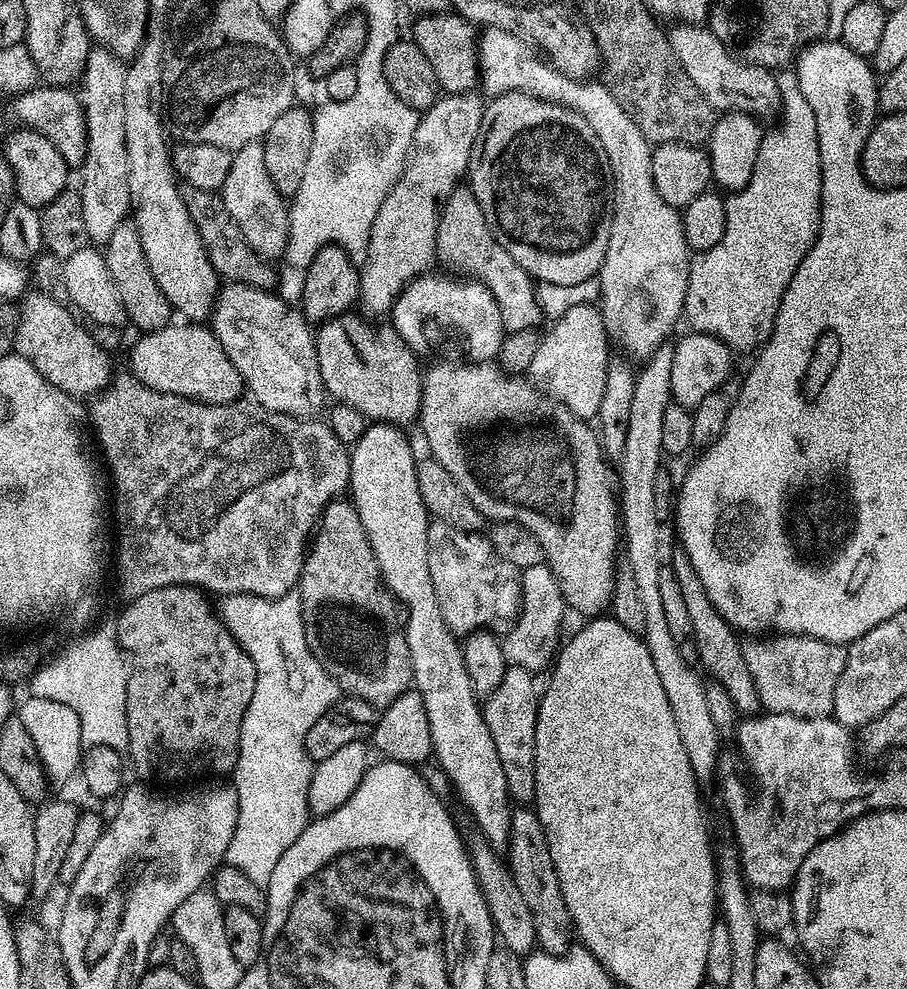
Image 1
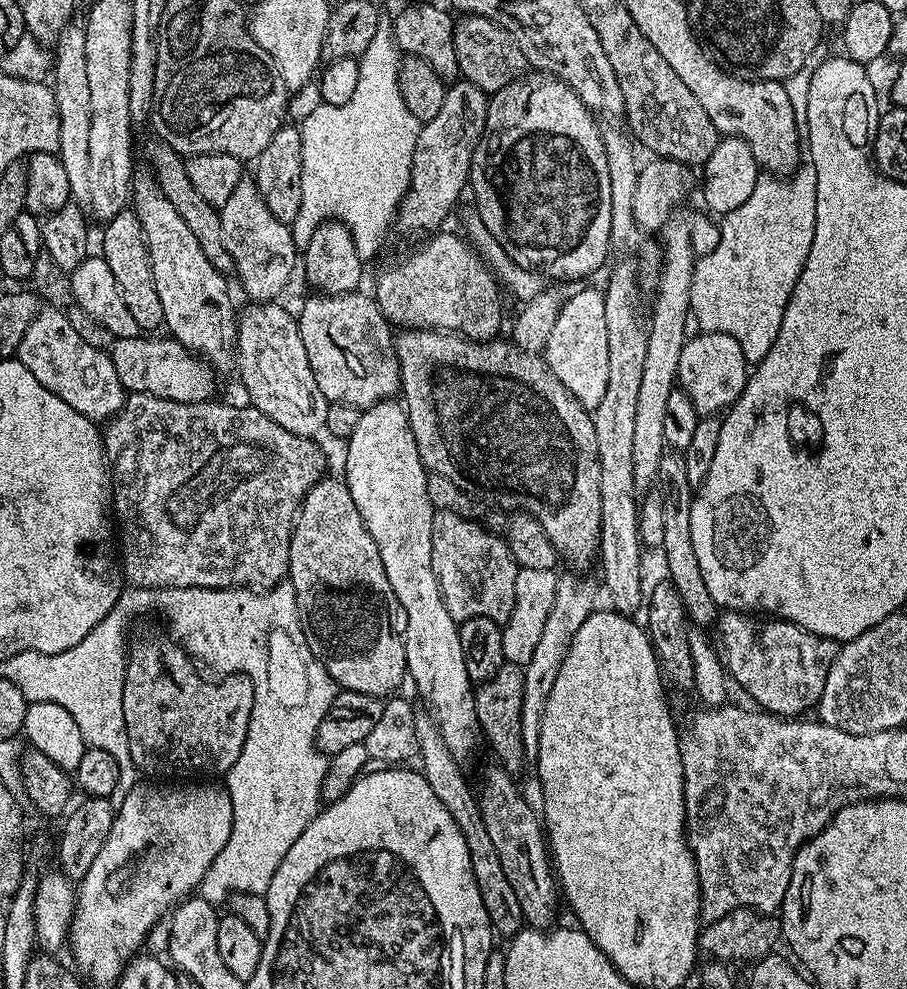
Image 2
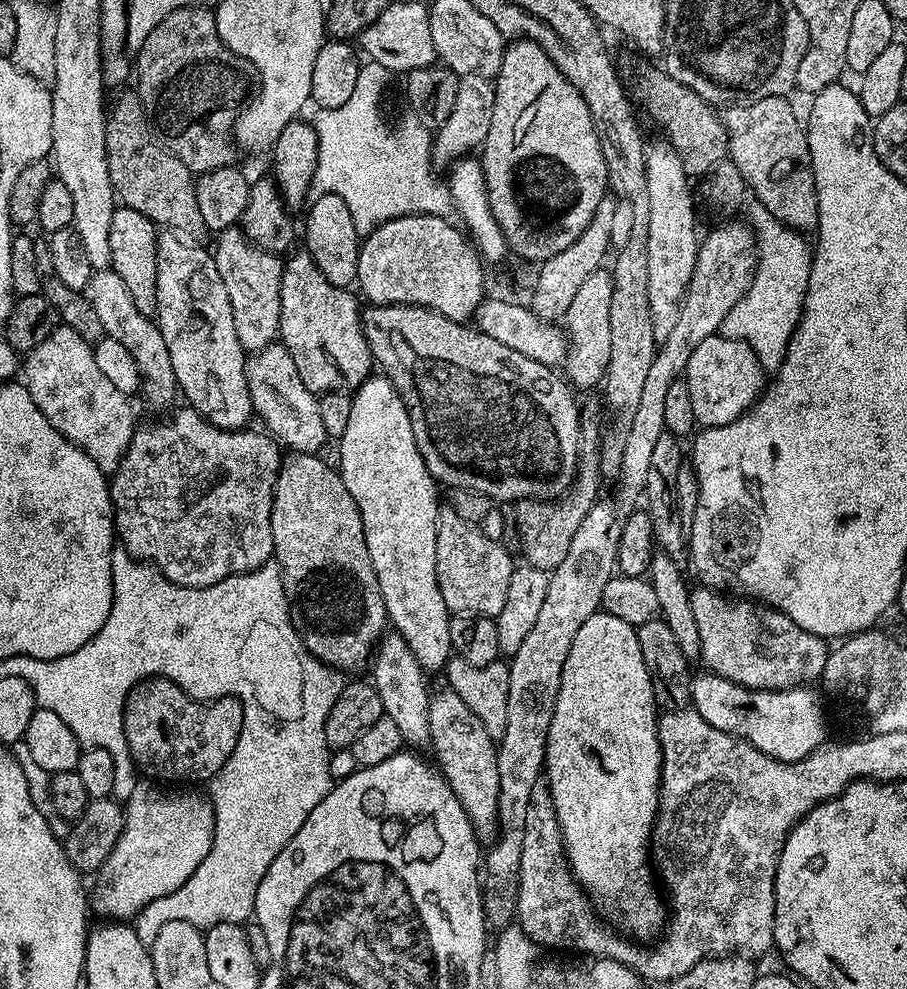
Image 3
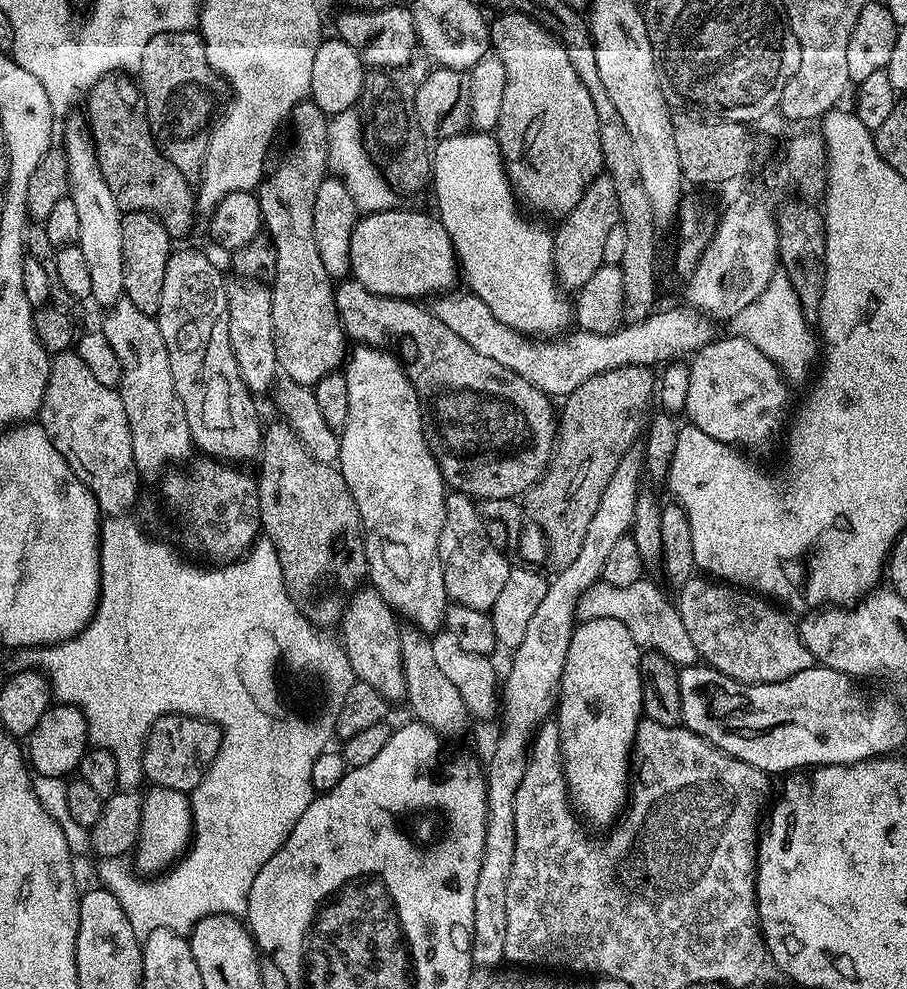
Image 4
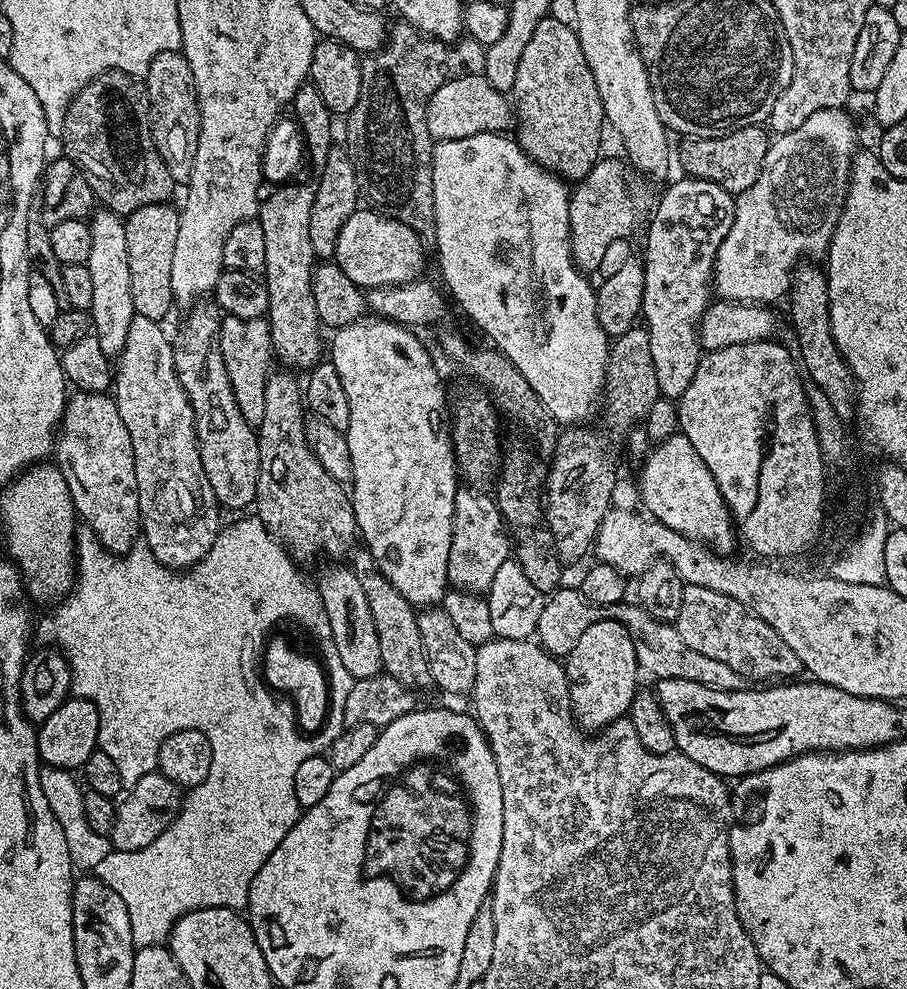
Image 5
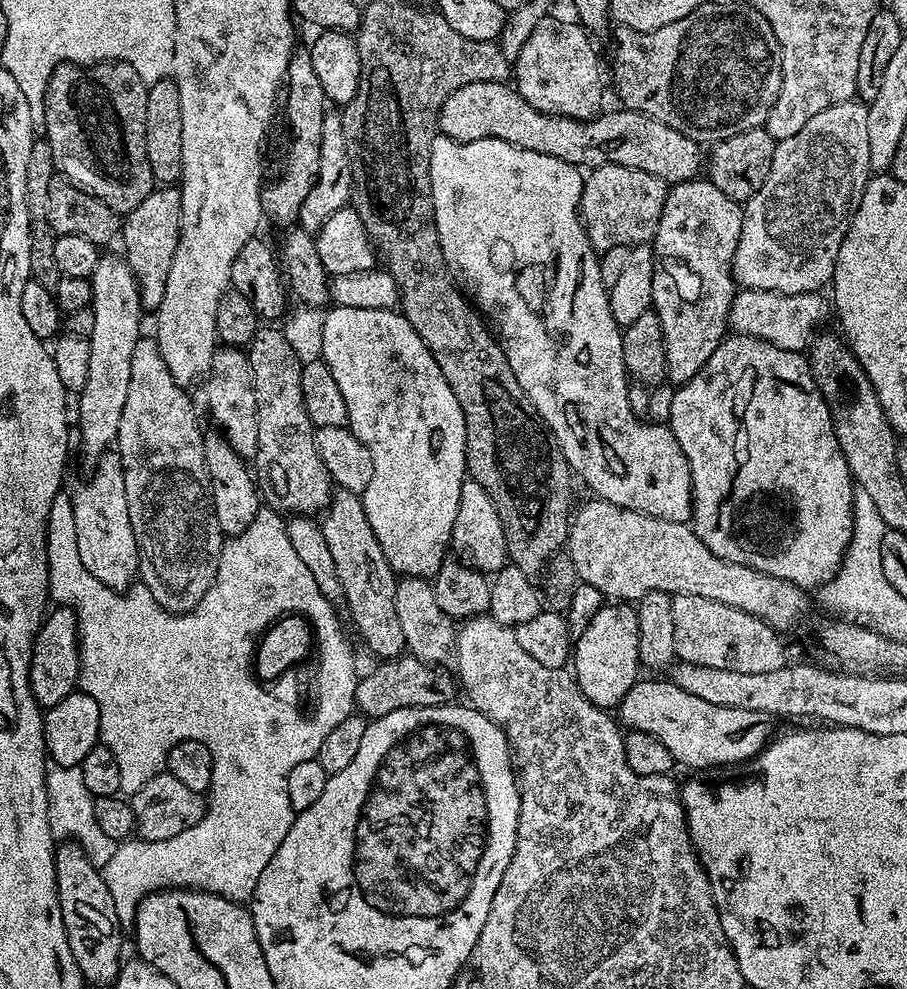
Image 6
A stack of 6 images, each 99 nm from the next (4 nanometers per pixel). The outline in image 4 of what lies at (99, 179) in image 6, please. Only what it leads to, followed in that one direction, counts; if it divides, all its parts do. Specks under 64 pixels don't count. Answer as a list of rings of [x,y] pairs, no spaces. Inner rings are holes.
[[[111,72],[104,76],[93,88],[86,93],[86,104],[88,100],[88,112],[86,111],[86,123],[88,131],[92,134],[92,141],[96,144],[96,157],[98,166],[102,170],[102,178],[106,178],[106,186],[118,198],[121,209],[124,212],[149,212],[156,216],[166,226],[166,230],[174,238],[188,236],[192,227],[196,224],[198,209],[196,207],[196,194],[189,177],[174,166],[162,153],[152,137],[152,131],[148,125],[148,111],[144,95],[140,93],[140,85],[131,75],[122,72]]]

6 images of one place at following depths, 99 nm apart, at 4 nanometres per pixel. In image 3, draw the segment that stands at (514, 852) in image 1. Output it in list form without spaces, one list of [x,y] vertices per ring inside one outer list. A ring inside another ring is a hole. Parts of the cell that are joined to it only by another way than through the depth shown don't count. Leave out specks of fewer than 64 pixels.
[[[447,686],[441,688],[441,692],[433,691],[428,698],[430,734],[432,735],[430,748],[436,751],[437,761],[435,760],[435,763],[438,765],[438,771],[450,786],[450,790],[458,798],[458,802],[462,802],[462,810],[466,810],[466,814],[470,818],[472,828],[476,832],[477,837],[481,841],[492,842],[498,835],[498,744],[497,741],[490,738],[490,734],[486,734],[486,726],[482,726],[482,721],[479,720],[478,714],[474,714],[474,710],[470,710],[470,706],[466,706],[466,702],[462,702],[462,698],[458,698],[458,694],[454,694],[452,689]]]

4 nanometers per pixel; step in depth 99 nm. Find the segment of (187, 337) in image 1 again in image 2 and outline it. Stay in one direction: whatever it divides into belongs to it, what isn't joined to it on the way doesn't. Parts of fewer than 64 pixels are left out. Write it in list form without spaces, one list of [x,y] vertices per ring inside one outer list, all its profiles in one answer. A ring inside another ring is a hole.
[[[144,334],[113,339],[110,355],[125,393],[145,392],[151,396],[187,404],[210,400],[217,395],[216,380],[211,372],[213,369],[203,359],[197,358],[171,338],[152,339],[156,338],[149,338]]]

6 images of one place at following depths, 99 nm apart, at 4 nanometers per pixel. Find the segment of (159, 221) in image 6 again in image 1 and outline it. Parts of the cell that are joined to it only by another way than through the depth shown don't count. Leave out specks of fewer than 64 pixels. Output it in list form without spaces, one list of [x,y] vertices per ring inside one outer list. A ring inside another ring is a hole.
[[[135,219],[123,220],[110,234],[108,243],[102,248],[106,258],[106,266],[110,270],[110,278],[114,278],[114,286],[118,286],[118,294],[122,294],[122,306],[126,306],[126,314],[131,327],[140,328],[141,333],[156,332],[165,328],[174,316],[171,302],[158,290],[158,282],[154,282],[154,274],[150,274],[150,266],[146,262],[146,254],[142,250],[142,238],[136,229]]]

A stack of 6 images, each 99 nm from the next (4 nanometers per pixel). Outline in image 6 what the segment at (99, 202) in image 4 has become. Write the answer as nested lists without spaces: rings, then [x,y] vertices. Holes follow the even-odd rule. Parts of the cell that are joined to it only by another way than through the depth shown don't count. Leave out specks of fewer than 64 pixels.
[[[101,255],[90,279],[94,330],[86,338],[90,346],[90,371],[86,374],[86,386],[78,394],[80,444],[84,447],[86,455],[100,458],[115,445],[116,435],[120,429],[122,410],[126,406],[130,390],[130,358],[134,358],[134,346],[142,338],[142,309],[136,276],[123,255]]]

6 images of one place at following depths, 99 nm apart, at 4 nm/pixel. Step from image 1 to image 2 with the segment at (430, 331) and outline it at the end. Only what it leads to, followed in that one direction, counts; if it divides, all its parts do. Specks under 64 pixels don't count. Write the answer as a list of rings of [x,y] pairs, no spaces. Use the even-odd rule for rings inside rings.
[[[444,231],[429,235],[409,260],[386,269],[376,280],[374,299],[397,329],[459,330],[469,340],[487,342],[500,328],[497,277],[463,235]]]

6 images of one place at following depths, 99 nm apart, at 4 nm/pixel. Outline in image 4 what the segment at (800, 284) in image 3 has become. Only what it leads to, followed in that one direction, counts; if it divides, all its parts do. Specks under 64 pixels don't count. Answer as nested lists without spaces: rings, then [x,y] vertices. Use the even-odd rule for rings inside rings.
[[[777,270],[770,278],[766,290],[746,306],[746,310],[738,310],[730,318],[731,335],[741,336],[750,346],[758,346],[774,366],[786,374],[789,385],[796,386],[808,376],[812,363],[818,360],[818,340],[810,329],[810,322],[805,319],[802,306],[798,302],[798,294],[794,286],[790,286],[790,278],[782,270]]]

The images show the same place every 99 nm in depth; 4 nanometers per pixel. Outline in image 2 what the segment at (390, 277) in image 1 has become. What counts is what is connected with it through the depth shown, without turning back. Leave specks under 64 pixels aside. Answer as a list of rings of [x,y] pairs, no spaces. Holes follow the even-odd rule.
[[[460,78],[456,82],[453,88],[451,85],[445,91],[442,110],[438,110],[434,118],[423,121],[418,134],[412,155],[410,182],[394,221],[395,227],[404,232],[435,233],[443,225],[440,223],[451,214],[456,199],[463,192],[465,195],[469,187],[468,175],[486,122],[490,96],[466,79]]]

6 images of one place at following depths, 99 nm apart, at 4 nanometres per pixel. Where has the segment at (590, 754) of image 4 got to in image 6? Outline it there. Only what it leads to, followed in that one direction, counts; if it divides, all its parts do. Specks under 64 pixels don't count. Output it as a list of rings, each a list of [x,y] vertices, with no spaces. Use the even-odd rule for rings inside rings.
[[[608,602],[598,610],[586,630],[574,640],[574,675],[576,684],[591,704],[612,710],[634,686],[641,671],[638,654],[638,618],[635,607],[628,602]]]

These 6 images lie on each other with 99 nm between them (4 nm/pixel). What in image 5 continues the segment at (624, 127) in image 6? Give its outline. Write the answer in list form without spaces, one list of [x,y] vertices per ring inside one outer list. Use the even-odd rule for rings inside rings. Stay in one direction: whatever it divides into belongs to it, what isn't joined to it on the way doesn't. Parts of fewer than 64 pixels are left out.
[[[465,74],[438,86],[426,106],[426,126],[436,142],[470,138],[479,132],[504,134],[513,124],[514,108],[509,97],[494,90],[494,86],[490,86],[490,82],[482,74]]]

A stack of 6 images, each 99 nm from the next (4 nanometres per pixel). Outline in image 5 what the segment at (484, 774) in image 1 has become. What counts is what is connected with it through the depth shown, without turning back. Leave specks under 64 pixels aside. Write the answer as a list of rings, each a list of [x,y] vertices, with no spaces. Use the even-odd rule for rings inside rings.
[[[365,318],[347,324],[345,328],[337,328],[331,333],[332,353],[330,359],[334,370],[338,370],[338,378],[342,378],[342,387],[346,389],[346,398],[350,398],[350,426],[347,430],[348,445],[350,446],[350,462],[352,463],[352,479],[350,495],[354,506],[354,518],[358,529],[359,539],[363,547],[374,558],[378,570],[417,609],[423,610],[436,606],[444,599],[444,593],[449,591],[448,555],[450,554],[450,538],[454,522],[454,498],[458,487],[456,470],[456,455],[452,453],[452,437],[446,427],[446,400],[444,404],[444,384],[440,381],[440,372],[432,361],[430,353],[424,349],[424,344],[415,336],[415,331],[409,330],[403,324],[395,324],[392,320],[383,318]]]

